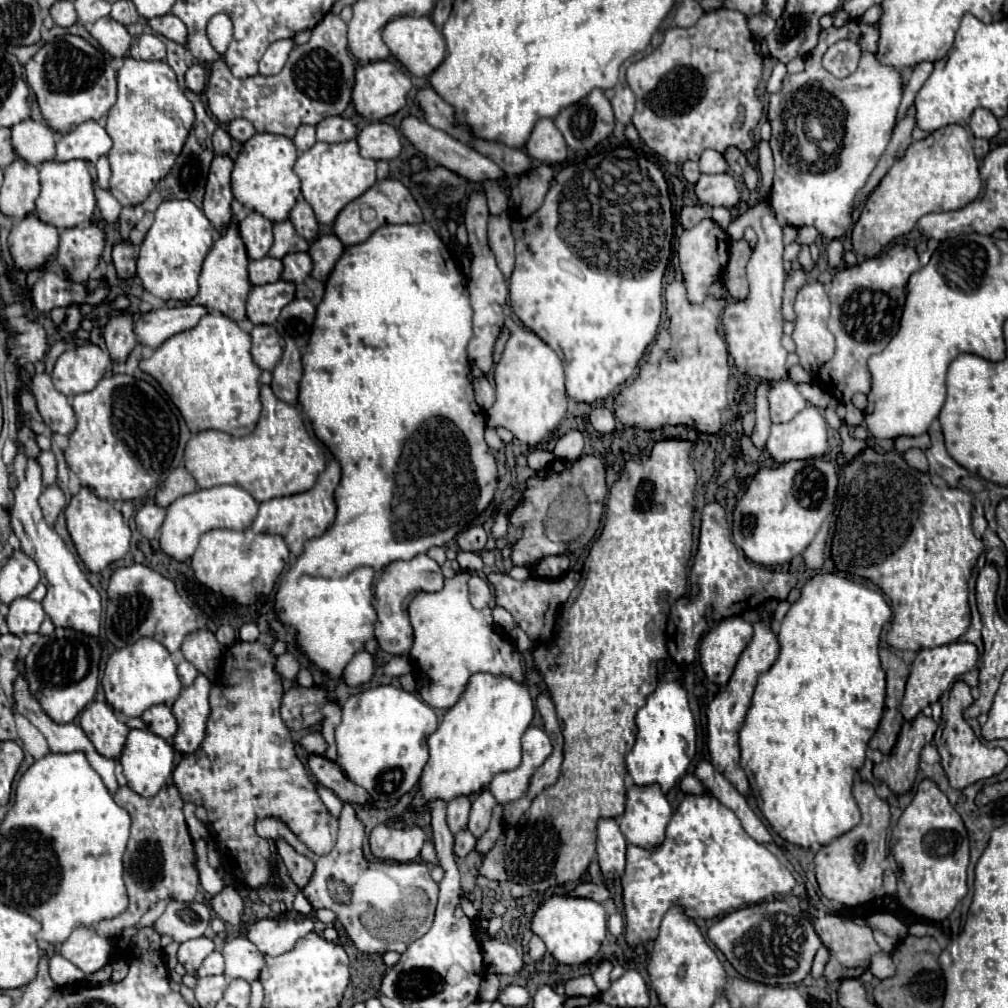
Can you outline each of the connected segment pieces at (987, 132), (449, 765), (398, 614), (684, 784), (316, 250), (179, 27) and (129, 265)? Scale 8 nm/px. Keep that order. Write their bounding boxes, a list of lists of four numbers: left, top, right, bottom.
[[969,109,999,139],[413,673,535,811],[373,555,443,655],[679,775,705,795],[309,235,343,281],[149,13,187,45],[113,241,135,279]]

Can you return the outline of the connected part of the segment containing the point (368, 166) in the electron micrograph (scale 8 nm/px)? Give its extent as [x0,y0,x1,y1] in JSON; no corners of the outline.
[295,139,375,225]

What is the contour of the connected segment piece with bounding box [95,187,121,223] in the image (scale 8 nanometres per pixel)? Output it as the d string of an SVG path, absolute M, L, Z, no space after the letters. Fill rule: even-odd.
M99 187L95 189L97 193L97 201L99 201L99 209L101 209L101 215L107 223L113 223L117 221L117 215L121 211L121 205L113 205L113 197L107 197L107 191L101 191ZM111 199L111 201L109 201Z

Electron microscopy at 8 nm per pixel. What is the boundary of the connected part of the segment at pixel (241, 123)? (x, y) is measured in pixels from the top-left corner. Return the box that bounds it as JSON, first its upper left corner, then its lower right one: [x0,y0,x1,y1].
[229,119,255,143]

